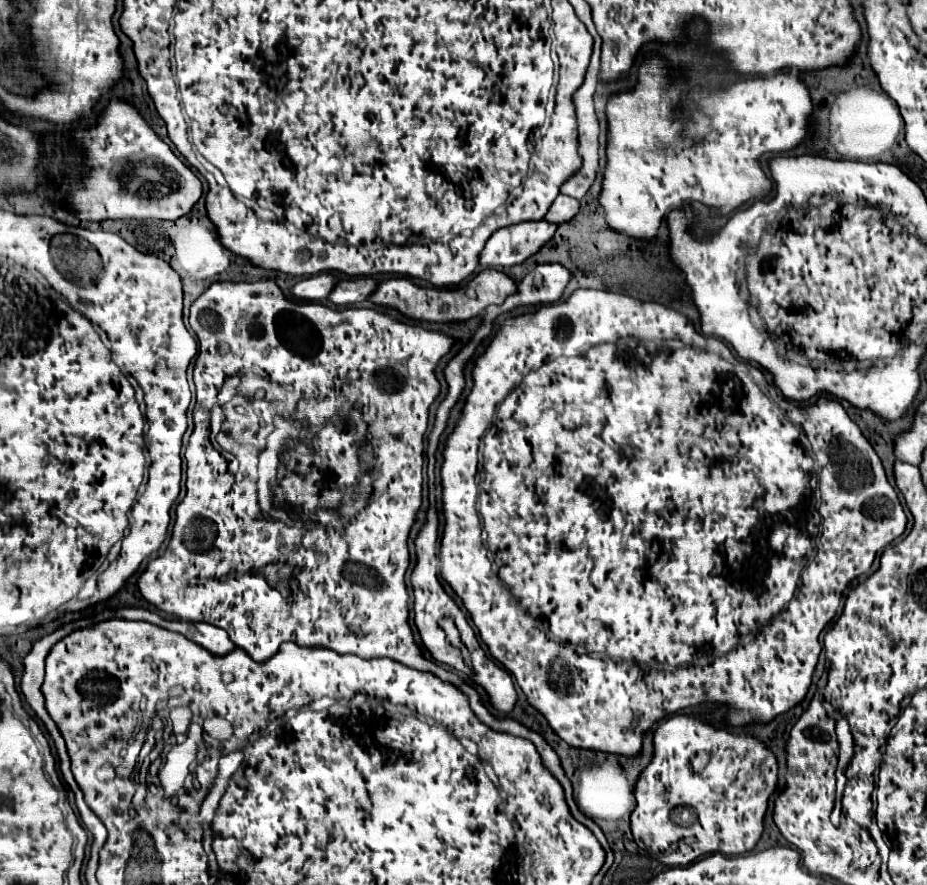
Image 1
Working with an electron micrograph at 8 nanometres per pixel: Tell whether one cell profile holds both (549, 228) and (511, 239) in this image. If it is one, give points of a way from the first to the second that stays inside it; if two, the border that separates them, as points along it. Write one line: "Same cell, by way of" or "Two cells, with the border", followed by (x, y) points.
Same cell, by way of (532, 232)

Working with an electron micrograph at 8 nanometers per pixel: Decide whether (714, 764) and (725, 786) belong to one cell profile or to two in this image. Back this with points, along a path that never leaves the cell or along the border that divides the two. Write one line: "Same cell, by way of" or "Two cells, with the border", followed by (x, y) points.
Same cell, by way of (718, 776)

